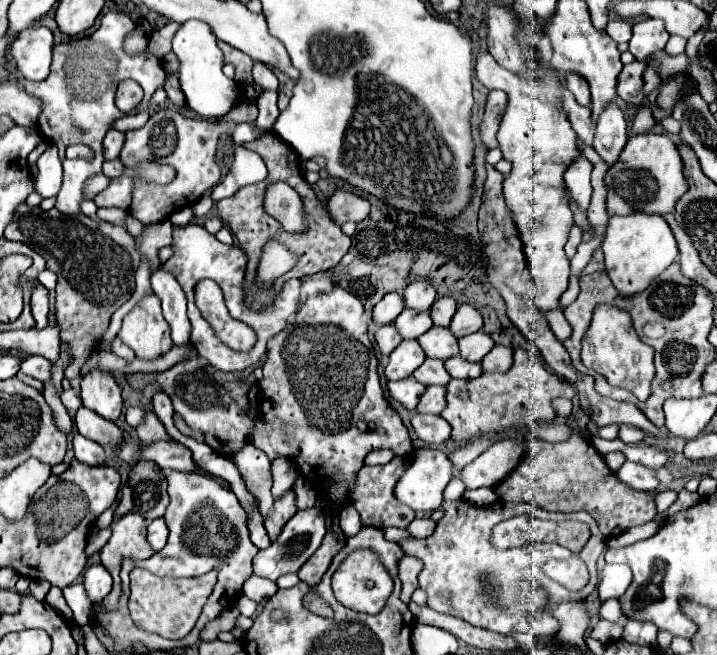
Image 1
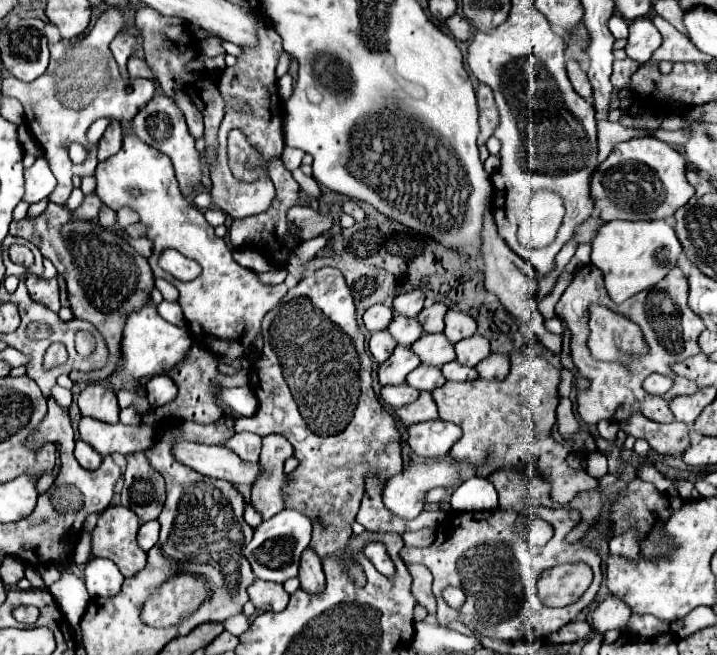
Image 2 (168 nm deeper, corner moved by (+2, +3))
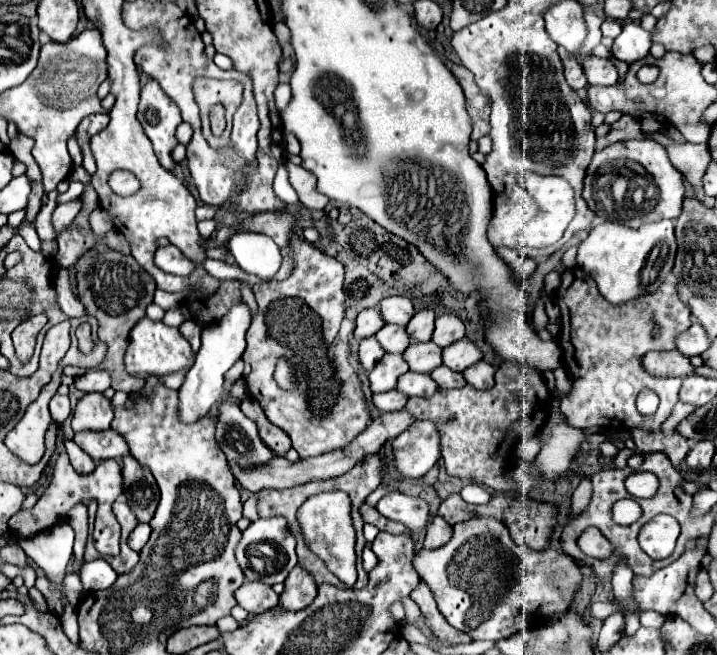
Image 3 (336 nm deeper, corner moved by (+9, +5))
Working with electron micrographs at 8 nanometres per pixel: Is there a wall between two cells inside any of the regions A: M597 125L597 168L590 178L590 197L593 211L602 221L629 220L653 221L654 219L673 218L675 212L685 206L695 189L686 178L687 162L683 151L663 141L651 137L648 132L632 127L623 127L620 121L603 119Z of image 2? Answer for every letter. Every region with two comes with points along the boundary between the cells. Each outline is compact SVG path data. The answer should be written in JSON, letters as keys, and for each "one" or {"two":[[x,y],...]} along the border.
{"A":{"two":[[648,135],[634,136],[618,143],[597,166]]}}

